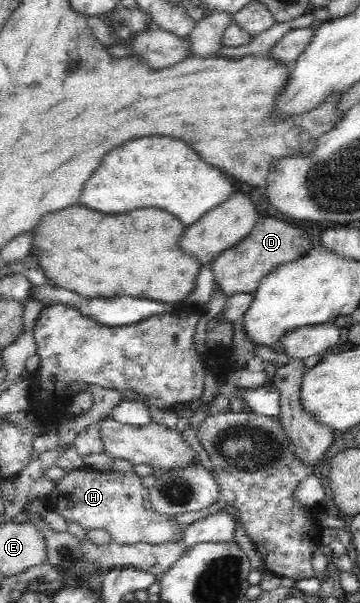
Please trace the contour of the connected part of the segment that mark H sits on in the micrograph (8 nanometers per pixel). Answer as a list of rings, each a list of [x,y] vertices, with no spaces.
[[[87,468],[67,471],[55,480],[54,490],[42,500],[49,511],[59,513],[69,523],[79,523],[83,529],[104,529],[115,543],[133,545],[145,542],[152,546],[181,541],[184,526],[171,520],[173,515],[163,515],[153,506],[149,491],[141,487],[141,479],[135,473],[99,473]]]

